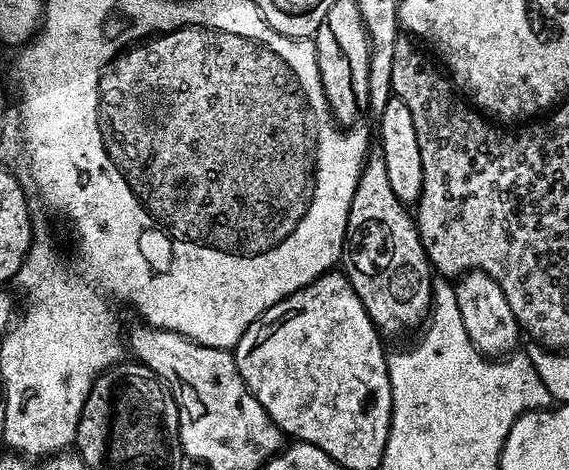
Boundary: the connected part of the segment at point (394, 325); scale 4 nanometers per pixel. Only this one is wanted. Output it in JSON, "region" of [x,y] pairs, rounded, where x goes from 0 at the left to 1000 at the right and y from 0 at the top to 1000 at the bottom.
{"region":[[[664,315],[647,326],[627,409],[620,409],[599,566],[668,713],[745,691],[757,657],[761,568],[750,555],[724,449],[691,413],[677,368],[677,332]]]}

